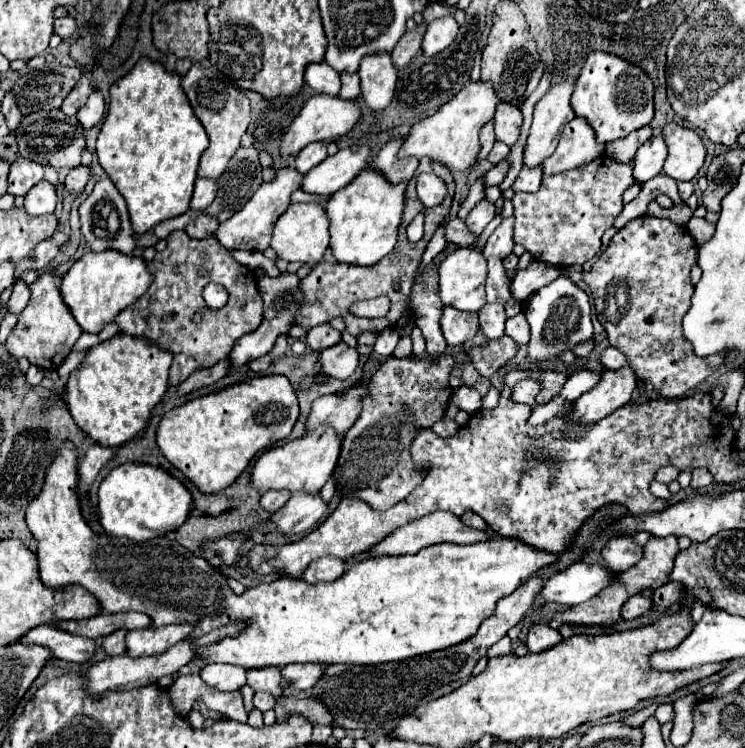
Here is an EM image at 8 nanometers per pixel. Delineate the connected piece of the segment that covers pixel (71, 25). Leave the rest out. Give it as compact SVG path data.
M62 17L54 21L54 33L60 35L62 39L70 39L76 31L76 19L74 17Z

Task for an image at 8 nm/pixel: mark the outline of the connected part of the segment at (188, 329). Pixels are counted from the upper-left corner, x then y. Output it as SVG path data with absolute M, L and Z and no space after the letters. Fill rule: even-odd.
M172 231L168 237L168 247L154 255L152 267L156 273L154 273L154 281L148 287L148 291L140 299L136 299L134 305L128 305L126 309L122 309L114 317L114 323L118 323L120 331L126 335L148 337L154 343L158 343L162 349L172 349L174 361L172 361L170 377L168 377L172 387L186 381L194 371L204 369L204 367L212 367L212 365L220 363L222 359L226 359L228 353L232 351L232 345L236 339L240 339L242 335L252 333L252 331L256 331L256 327L260 327L264 301L262 301L262 295L258 291L256 275L248 267L236 263L230 257L230 251L224 249L216 241L216 237L190 239L186 235L186 231ZM212 281L222 285L228 291L228 303L222 309L210 309L206 305L206 301L202 299L204 287Z

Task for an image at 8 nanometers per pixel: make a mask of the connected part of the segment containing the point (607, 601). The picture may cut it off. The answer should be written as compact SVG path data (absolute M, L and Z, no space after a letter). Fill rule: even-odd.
M672 535L666 537L666 539L650 537L648 543L644 545L644 555L642 555L642 559L640 559L634 567L630 567L630 569L626 569L624 573L616 575L616 577L610 581L608 589L602 589L602 591L600 591L596 597L592 597L590 601L580 603L580 605L576 605L576 607L570 607L570 609L566 609L566 611L556 611L556 613L552 615L552 619L548 621L548 625L550 625L552 629L558 629L558 627L564 625L564 623L566 623L566 625L612 625L612 623L620 621L620 607L622 607L632 595L640 593L644 587L656 589L656 587L668 583L668 573L672 571L672 563L674 563L676 553L678 553L678 541L676 541L676 537L672 537Z

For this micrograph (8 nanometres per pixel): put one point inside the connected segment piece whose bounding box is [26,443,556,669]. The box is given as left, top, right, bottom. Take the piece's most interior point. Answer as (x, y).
(392, 607)

